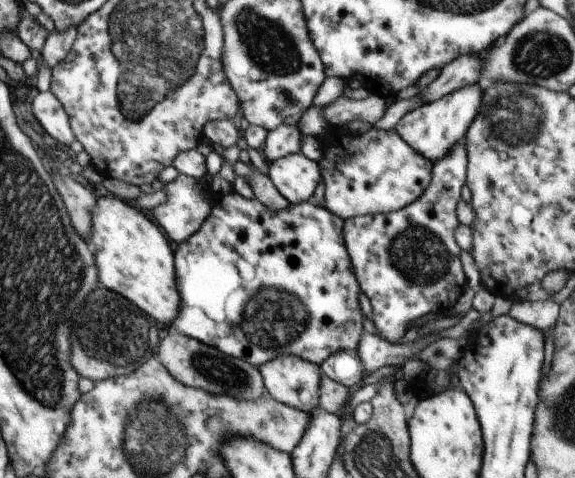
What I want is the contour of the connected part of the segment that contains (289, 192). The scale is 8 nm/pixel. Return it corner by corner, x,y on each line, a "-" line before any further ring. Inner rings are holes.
300,151
298,154
291,154
270,162
268,177
273,182
276,190
290,204
300,204
313,201
313,192
317,187
317,183
321,180
322,173
320,172
320,165
316,161
307,158

